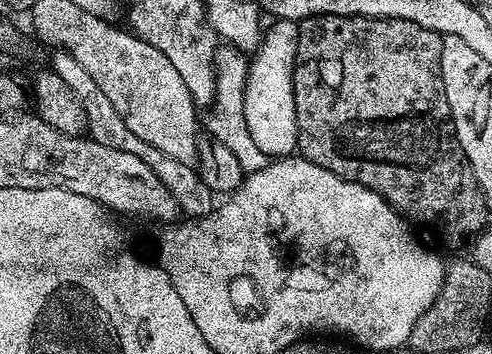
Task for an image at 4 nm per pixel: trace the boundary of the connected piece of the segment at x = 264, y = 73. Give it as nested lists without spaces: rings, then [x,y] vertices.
[[[277,19],[278,26],[269,27],[257,50],[253,51],[246,72],[246,99],[244,120],[252,141],[260,152],[271,156],[290,156],[296,150],[294,128],[294,48],[296,26],[288,19]]]

